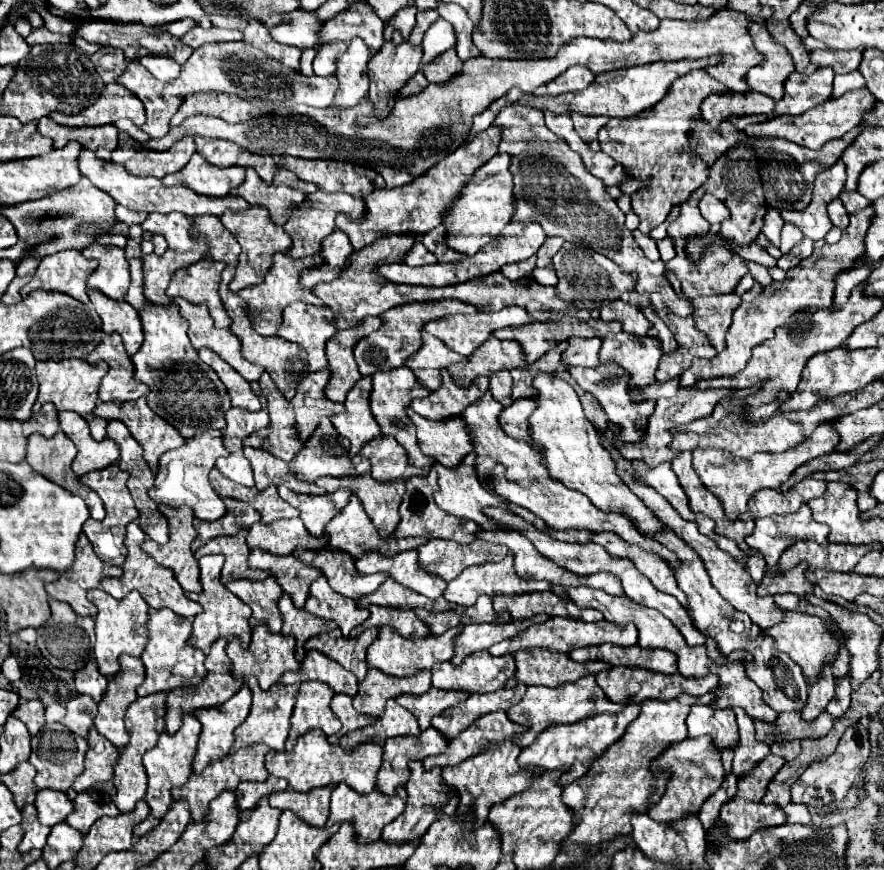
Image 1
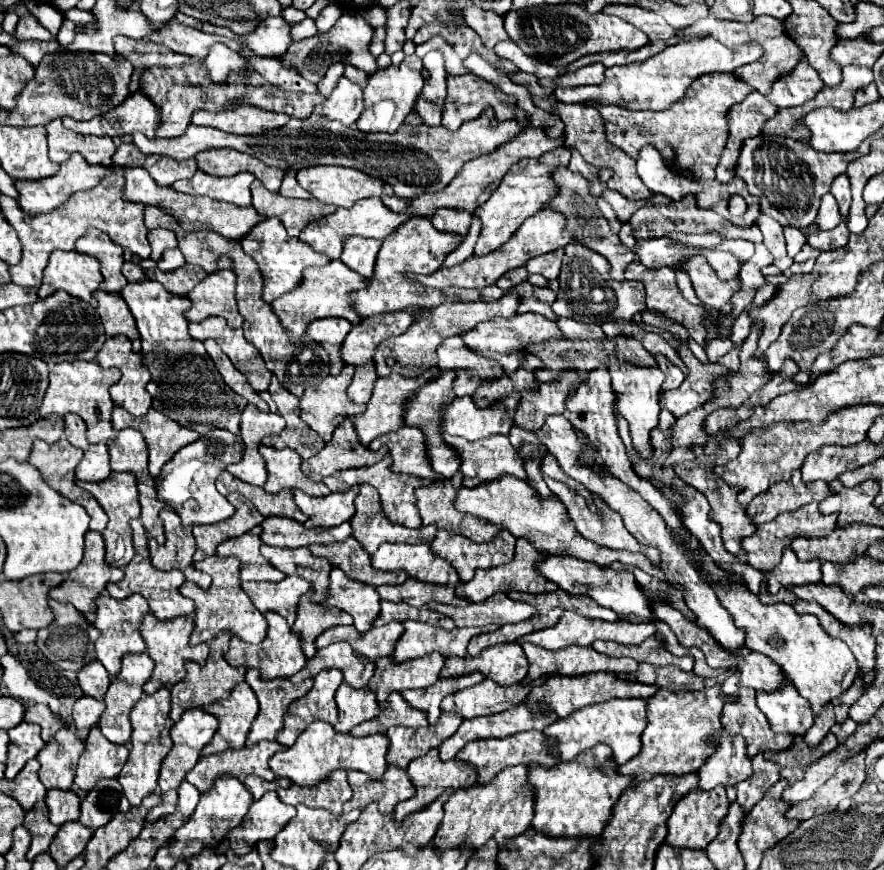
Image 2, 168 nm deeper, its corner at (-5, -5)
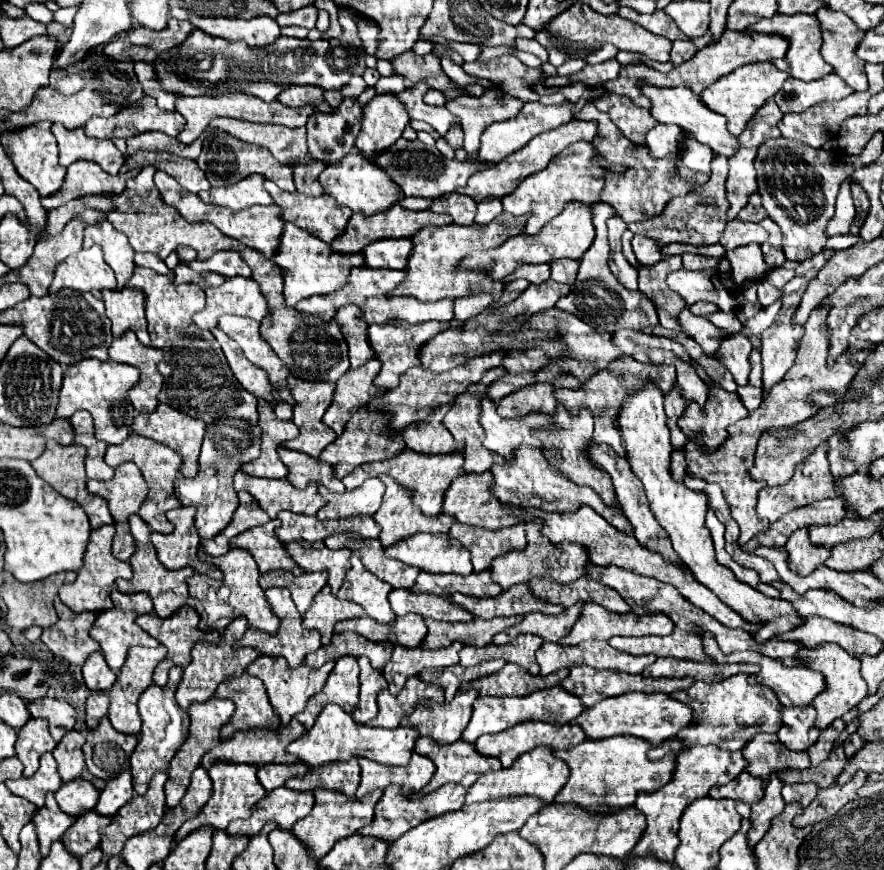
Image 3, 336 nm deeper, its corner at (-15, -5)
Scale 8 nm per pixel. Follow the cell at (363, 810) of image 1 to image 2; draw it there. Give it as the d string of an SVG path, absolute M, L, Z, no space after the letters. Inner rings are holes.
M389 766L381 780L375 780L359 770L349 770L347 778L353 790L353 798L345 802L345 810L365 808L367 804L377 802L381 814L393 814L395 804L411 798L415 792L407 770L397 766Z

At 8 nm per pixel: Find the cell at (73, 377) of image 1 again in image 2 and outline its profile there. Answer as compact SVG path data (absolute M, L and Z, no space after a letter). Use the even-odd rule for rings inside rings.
M75 360L75 362L61 362L55 364L51 374L49 374L49 388L41 406L41 416L47 414L57 414L65 416L69 412L79 414L85 424L87 424L87 440L91 444L99 442L109 442L115 438L115 430L111 426L111 410L113 410L113 400L109 396L109 386L119 382L121 372L117 368L103 370L97 362L85 362L85 360Z

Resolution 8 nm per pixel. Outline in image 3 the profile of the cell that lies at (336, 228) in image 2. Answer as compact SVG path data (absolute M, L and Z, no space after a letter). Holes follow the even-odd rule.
M393 204L387 212L377 212L375 216L359 216L353 214L351 220L347 222L347 228L343 232L343 236L339 236L339 240L331 242L331 248L335 248L335 252L361 252L367 244L381 240L381 238L409 238L413 236L419 228L423 226L443 226L443 224L451 224L451 216L447 214L435 214L431 210L421 210L421 212L413 212L413 210L405 210L399 204Z

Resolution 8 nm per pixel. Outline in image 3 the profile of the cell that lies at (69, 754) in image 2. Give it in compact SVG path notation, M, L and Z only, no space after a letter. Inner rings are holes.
M71 730L55 746L53 756L55 756L57 764L59 764L59 776L61 776L63 782L71 782L71 780L79 778L81 770L85 768L83 744L85 744L83 734L77 732L77 730Z

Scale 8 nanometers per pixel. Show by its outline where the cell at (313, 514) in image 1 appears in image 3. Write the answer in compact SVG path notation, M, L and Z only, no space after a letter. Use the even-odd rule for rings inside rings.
M369 478L355 490L333 494L319 486L319 492L325 496L327 504L317 512L319 520L333 520L333 516L341 518L355 518L355 516L373 516L385 492L385 484L379 478Z

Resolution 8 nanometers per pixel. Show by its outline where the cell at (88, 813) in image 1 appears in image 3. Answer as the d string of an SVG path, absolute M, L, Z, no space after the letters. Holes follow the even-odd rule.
M121 772L119 776L115 776L115 780L109 780L105 784L95 812L99 812L101 816L115 816L115 812L119 812L119 808L133 798L133 794L135 790L131 784L131 774Z

